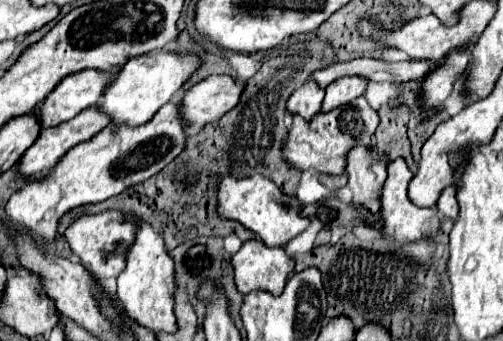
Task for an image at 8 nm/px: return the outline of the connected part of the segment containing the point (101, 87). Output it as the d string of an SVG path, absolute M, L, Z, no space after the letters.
M81 70L57 84L57 88L35 108L41 116L41 128L59 126L71 120L85 108L97 104L101 94L113 82L111 76L99 70Z

